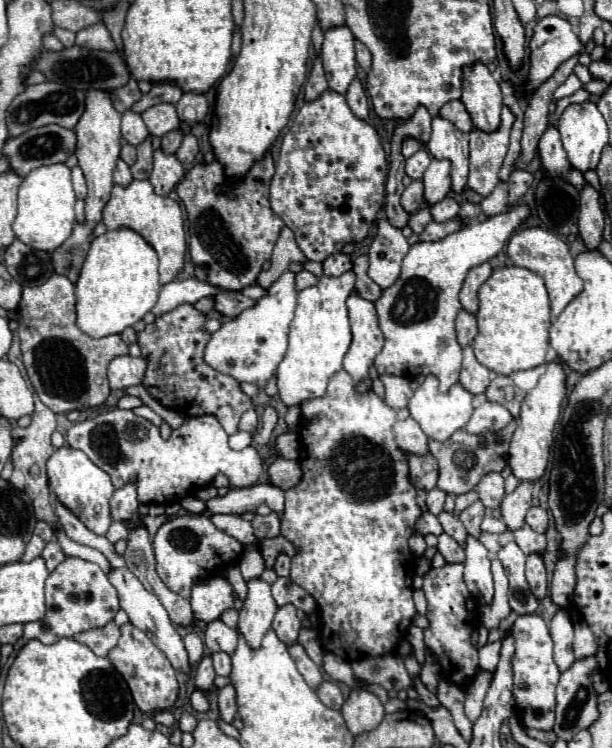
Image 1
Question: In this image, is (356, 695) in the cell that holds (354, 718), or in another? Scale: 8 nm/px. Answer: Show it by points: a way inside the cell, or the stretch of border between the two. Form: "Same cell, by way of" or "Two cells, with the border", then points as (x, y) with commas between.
Same cell, by way of (354, 707)

